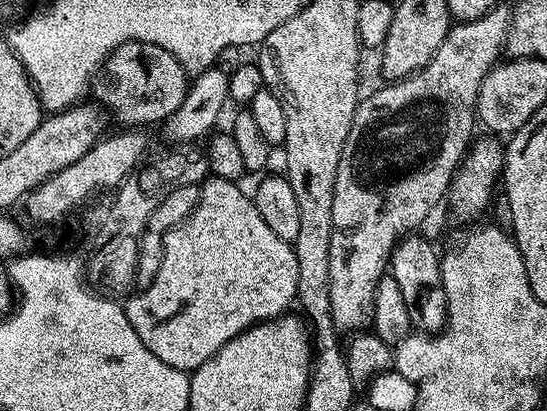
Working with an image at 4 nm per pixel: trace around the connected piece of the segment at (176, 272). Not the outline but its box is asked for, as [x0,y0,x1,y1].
[123,176,296,369]

